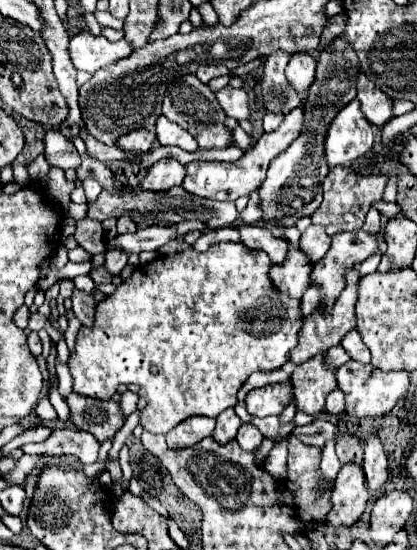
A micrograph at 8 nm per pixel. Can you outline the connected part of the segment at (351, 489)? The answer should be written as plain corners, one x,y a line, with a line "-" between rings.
349,462
339,470
339,476
331,494
333,508
329,512
329,524
355,524
367,508
369,492
361,464

